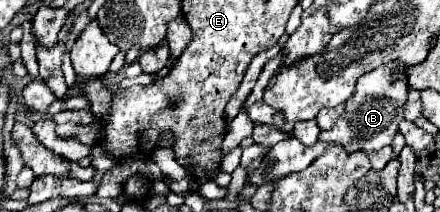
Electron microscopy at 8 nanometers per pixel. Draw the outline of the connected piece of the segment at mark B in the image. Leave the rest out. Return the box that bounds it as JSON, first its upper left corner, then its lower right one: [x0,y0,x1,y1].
[319,63,407,153]

